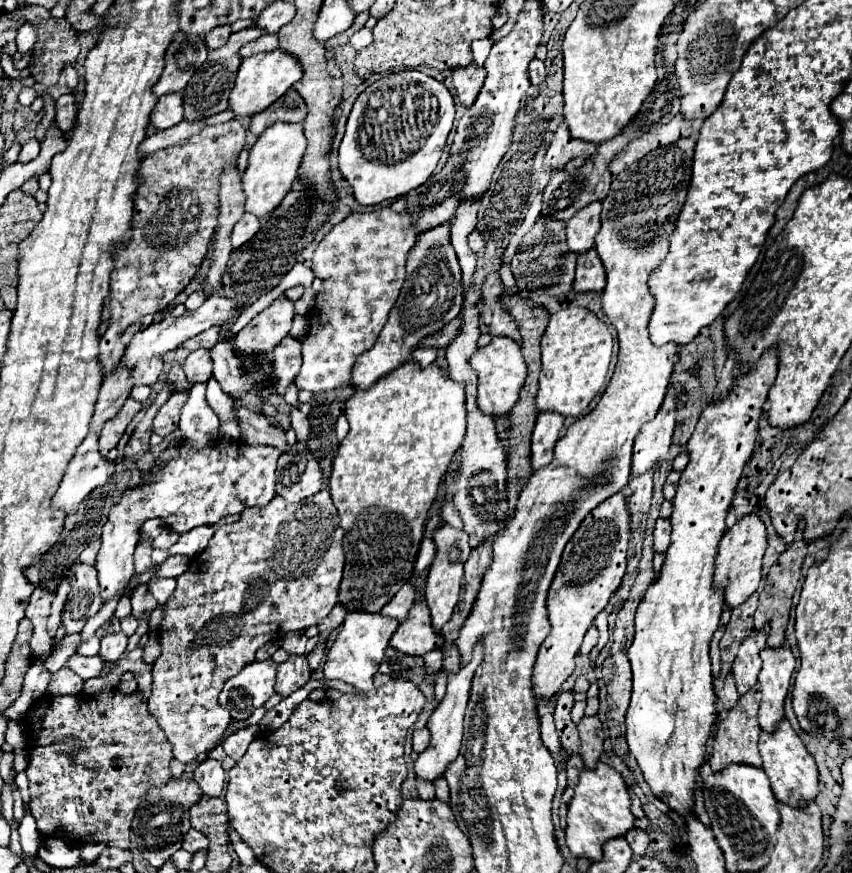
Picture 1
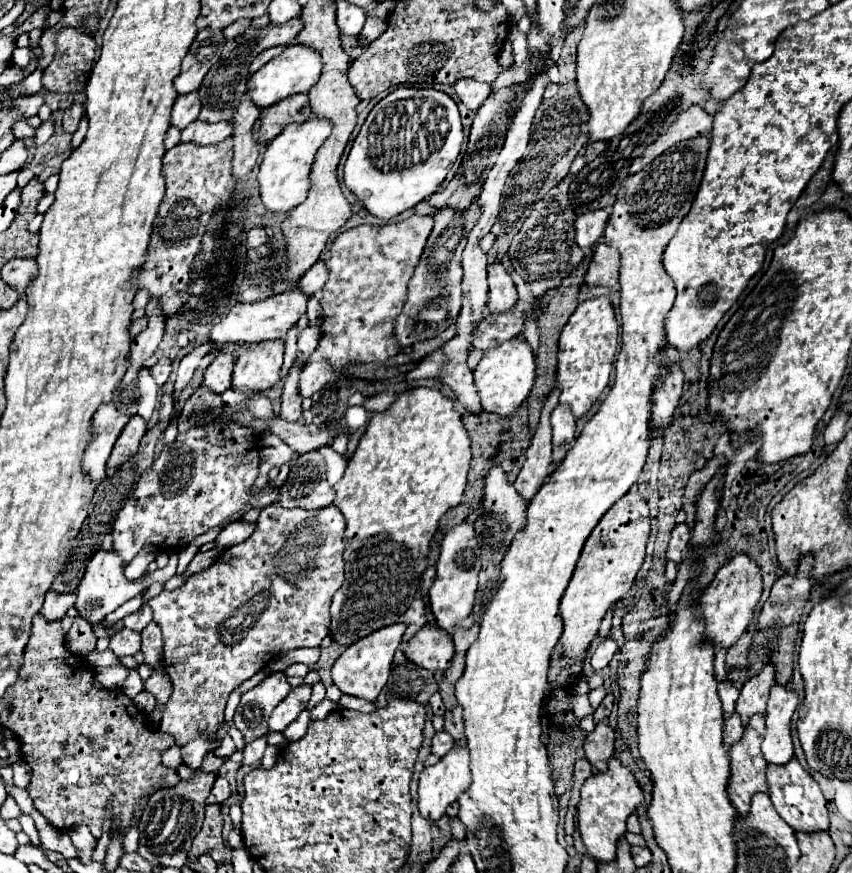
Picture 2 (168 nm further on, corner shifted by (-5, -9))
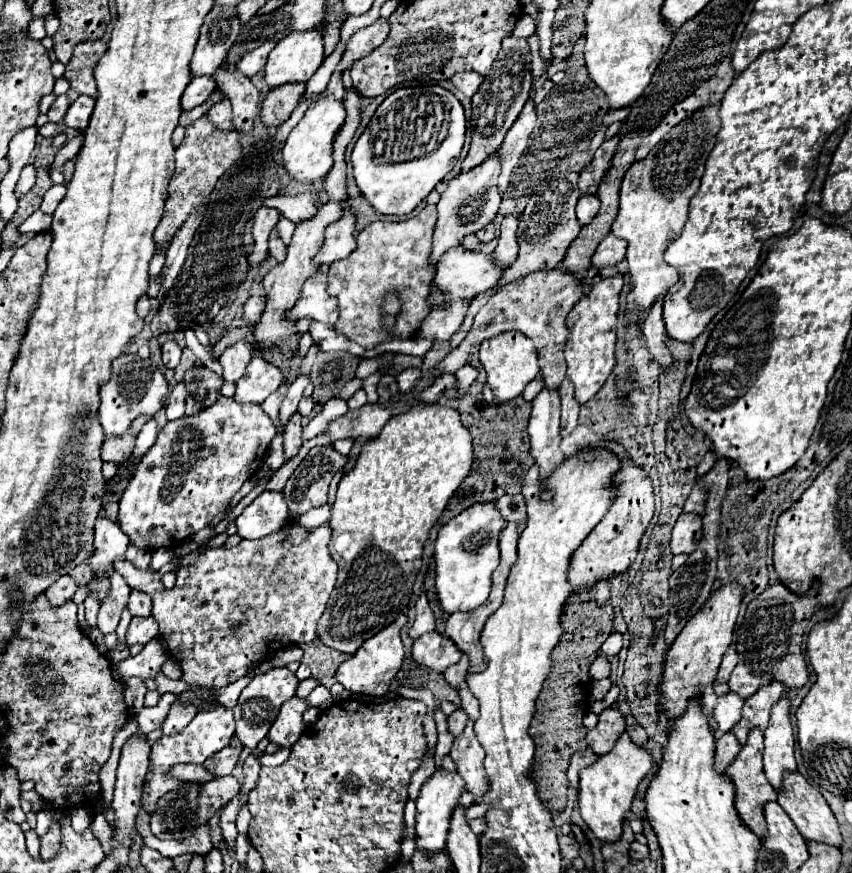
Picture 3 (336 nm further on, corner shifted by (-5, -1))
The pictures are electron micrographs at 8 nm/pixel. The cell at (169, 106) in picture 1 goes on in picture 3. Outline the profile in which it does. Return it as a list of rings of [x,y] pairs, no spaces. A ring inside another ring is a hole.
[[[194,76],[182,96],[182,110],[192,110],[204,104],[210,94],[216,90],[216,82],[212,76]]]

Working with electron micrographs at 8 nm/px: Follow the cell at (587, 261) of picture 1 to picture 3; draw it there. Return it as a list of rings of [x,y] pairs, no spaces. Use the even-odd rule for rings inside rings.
[[[608,234],[596,248],[592,256],[592,266],[602,270],[602,268],[614,268],[618,266],[626,256],[626,240]]]

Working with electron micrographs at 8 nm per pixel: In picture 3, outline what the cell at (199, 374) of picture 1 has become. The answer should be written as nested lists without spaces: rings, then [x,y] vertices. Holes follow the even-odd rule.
[[[240,340],[232,346],[228,346],[222,356],[218,358],[224,368],[224,380],[236,382],[242,378],[246,364],[252,360],[254,354],[254,342],[252,340]]]

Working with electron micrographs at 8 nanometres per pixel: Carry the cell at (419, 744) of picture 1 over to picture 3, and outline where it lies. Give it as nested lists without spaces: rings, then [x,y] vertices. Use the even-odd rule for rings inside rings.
[[[458,708],[452,716],[448,716],[448,728],[450,728],[450,732],[454,736],[460,736],[462,734],[466,722],[468,722],[468,714],[462,708]]]

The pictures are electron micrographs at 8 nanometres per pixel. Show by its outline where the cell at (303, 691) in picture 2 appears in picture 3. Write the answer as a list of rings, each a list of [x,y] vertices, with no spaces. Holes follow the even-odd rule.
[[[294,696],[292,700],[288,700],[282,706],[276,722],[272,724],[272,728],[268,732],[268,740],[276,746],[292,748],[294,742],[298,740],[298,736],[302,736],[302,732],[304,732],[302,714],[304,714],[306,708],[308,708],[308,704],[302,698]]]

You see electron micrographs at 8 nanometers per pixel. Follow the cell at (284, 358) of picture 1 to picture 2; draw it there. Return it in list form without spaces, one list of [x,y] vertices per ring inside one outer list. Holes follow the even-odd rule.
[[[296,358],[288,372],[284,388],[282,388],[282,408],[280,408],[278,416],[284,420],[290,420],[290,422],[296,422],[302,416],[302,408],[300,408],[302,396],[298,392],[298,376],[302,372],[302,366],[304,366],[302,358]]]

